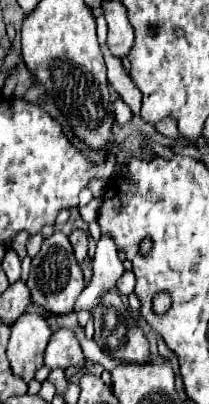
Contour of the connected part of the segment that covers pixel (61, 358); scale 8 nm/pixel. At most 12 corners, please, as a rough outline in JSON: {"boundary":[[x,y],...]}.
{"boundary":[[70,329],[52,333],[44,367],[80,365],[82,347]]}

